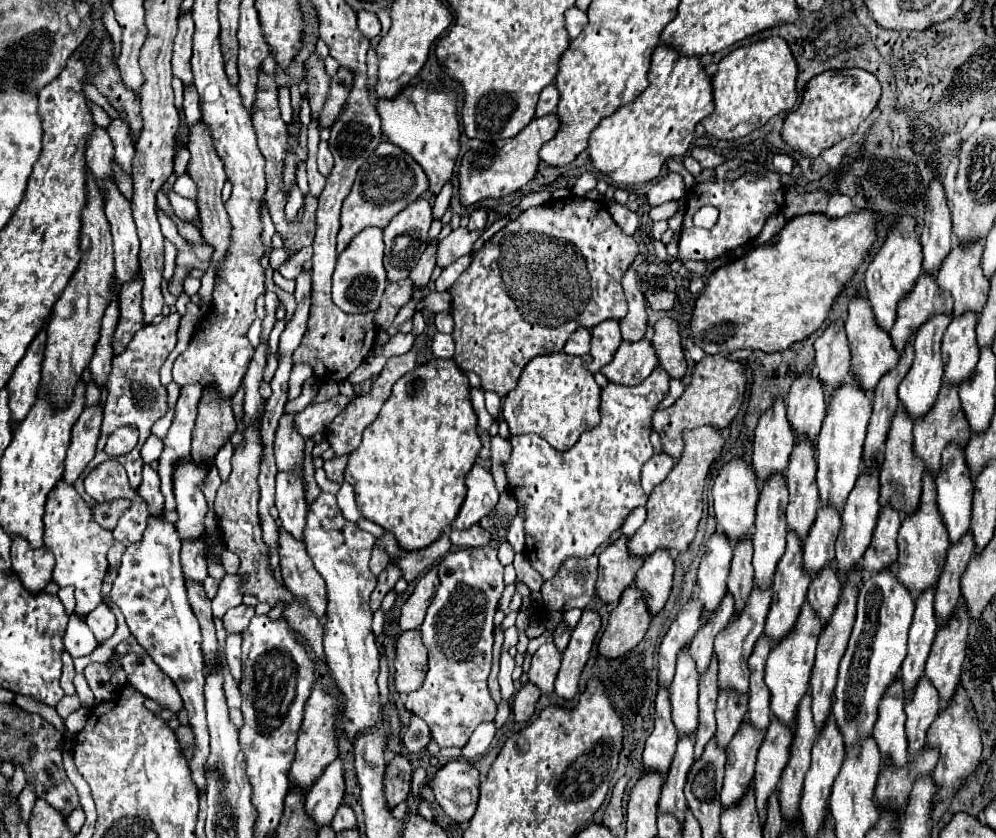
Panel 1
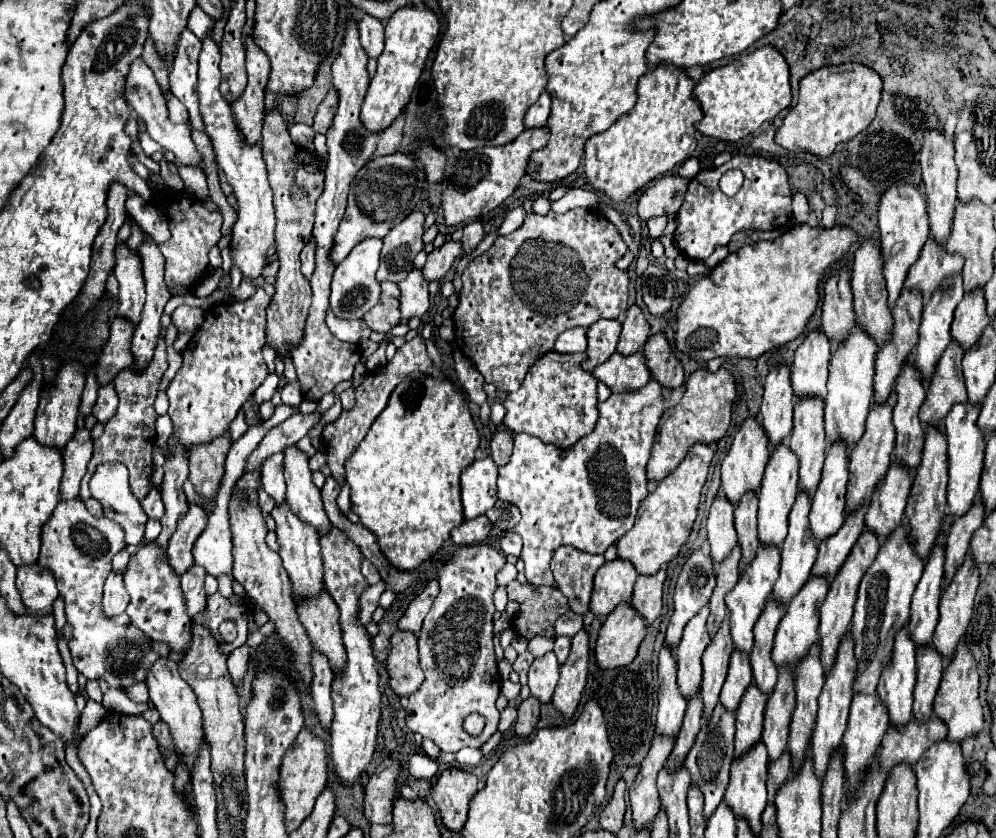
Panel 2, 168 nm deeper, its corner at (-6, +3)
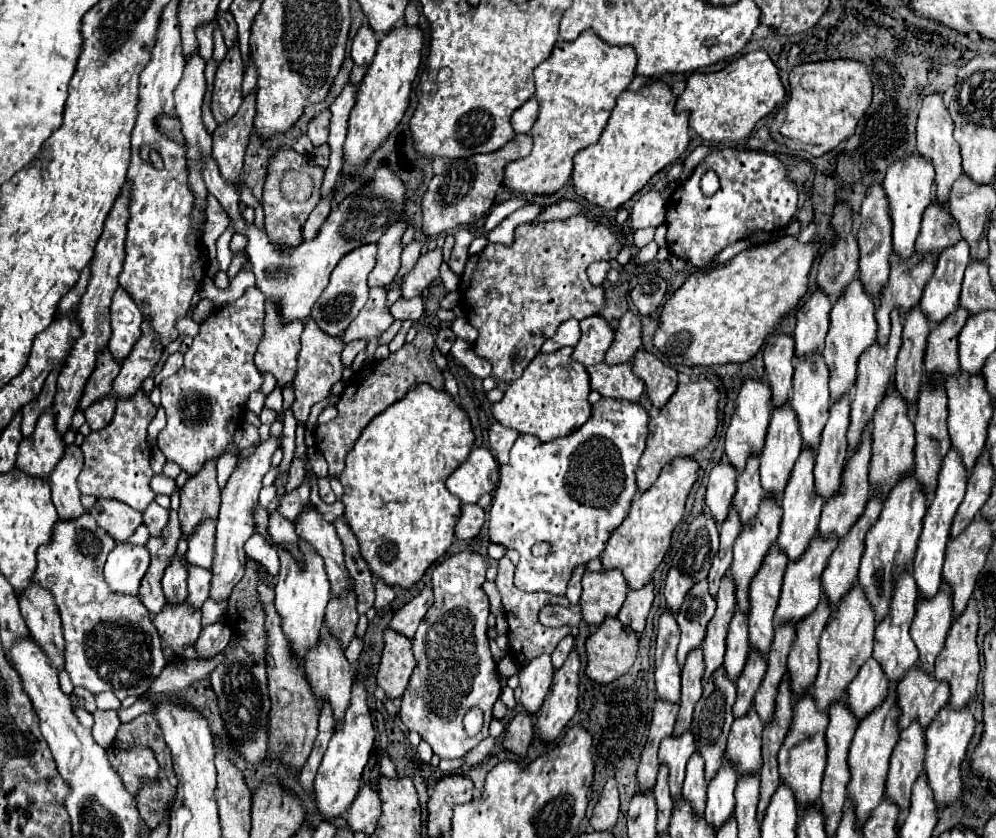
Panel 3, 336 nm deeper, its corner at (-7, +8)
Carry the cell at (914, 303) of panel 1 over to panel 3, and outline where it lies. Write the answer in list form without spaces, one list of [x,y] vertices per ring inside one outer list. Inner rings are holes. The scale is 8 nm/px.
[[[936,201],[928,205],[928,211],[924,211],[920,235],[916,239],[916,251],[918,253],[940,253],[944,247],[950,247],[960,241],[960,231],[956,227],[956,221],[948,215],[946,207],[940,207]]]

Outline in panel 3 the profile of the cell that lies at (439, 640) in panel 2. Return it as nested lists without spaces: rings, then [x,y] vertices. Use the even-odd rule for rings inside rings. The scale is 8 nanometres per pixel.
[[[472,551],[444,559],[432,573],[434,605],[428,609],[412,639],[416,669],[402,695],[400,719],[410,731],[416,731],[440,759],[460,759],[488,737],[492,705],[500,697],[500,677],[486,635],[486,619],[490,615],[488,597],[482,589],[486,569],[486,557]],[[472,707],[482,709],[484,725],[476,737],[468,739],[462,719]]]

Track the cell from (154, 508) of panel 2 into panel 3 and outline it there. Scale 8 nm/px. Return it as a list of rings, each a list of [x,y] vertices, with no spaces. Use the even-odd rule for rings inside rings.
[[[152,501],[148,505],[148,509],[144,511],[144,525],[148,527],[152,537],[160,537],[164,527],[168,523],[168,509],[162,509],[156,501]]]

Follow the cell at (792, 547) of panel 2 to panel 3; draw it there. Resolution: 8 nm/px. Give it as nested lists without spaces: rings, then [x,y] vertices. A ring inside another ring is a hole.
[[[804,445],[800,459],[796,461],[796,467],[792,469],[792,475],[788,479],[788,487],[784,489],[784,495],[780,501],[784,515],[782,515],[782,523],[780,523],[778,545],[788,555],[790,561],[796,561],[806,551],[806,547],[808,547],[810,539],[816,535],[818,523],[820,523],[820,511],[824,505],[824,499],[820,499],[820,495],[816,495],[812,467],[814,467],[814,449]]]

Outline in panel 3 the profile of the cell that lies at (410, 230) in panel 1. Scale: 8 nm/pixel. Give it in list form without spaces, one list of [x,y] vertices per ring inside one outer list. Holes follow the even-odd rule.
[[[394,223],[378,241],[378,255],[376,267],[368,277],[368,287],[384,287],[392,283],[394,275],[400,269],[400,239],[406,231],[406,223]]]

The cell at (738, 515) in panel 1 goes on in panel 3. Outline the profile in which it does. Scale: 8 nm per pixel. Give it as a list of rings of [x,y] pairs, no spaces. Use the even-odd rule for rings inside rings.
[[[752,377],[742,379],[742,385],[738,389],[736,407],[734,407],[730,425],[726,429],[726,457],[738,473],[744,469],[748,455],[762,451],[766,429],[770,423],[770,411],[772,411],[772,391],[768,391],[768,381],[752,379]]]

